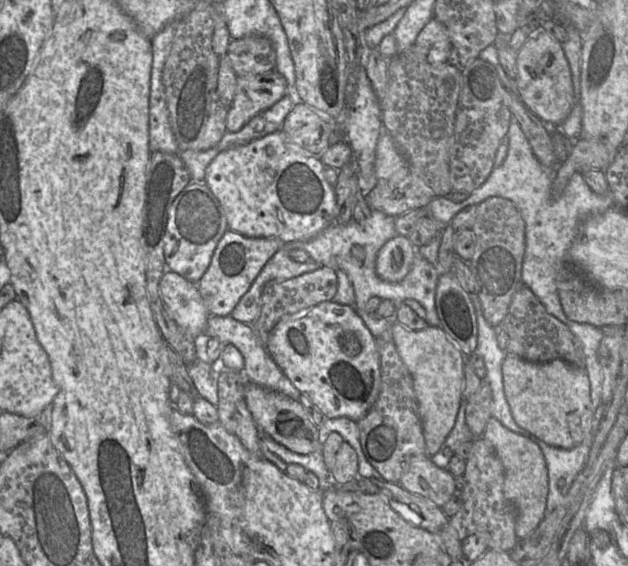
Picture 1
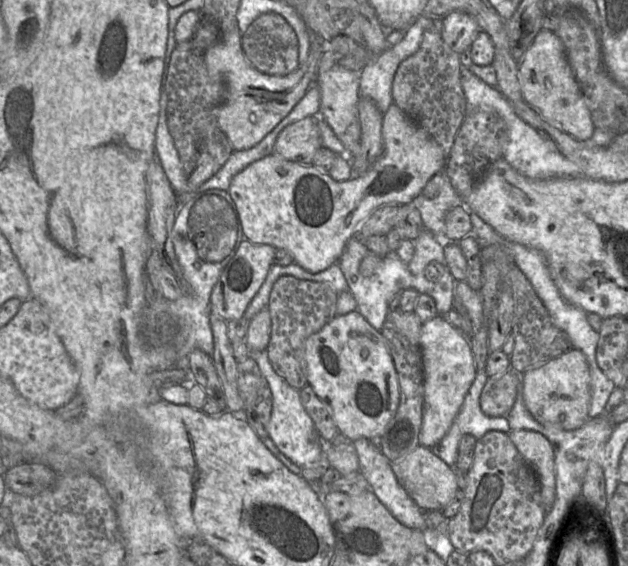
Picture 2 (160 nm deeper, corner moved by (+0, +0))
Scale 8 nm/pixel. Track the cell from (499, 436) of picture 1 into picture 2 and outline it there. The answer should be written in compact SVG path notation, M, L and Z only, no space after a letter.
M513 430L508 433L508 436L534 470L540 484L541 501L548 512L556 496L555 458L552 444L544 435L531 430Z

